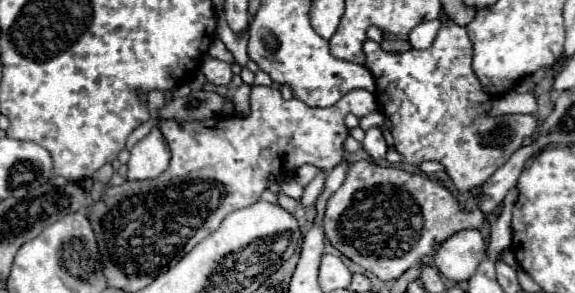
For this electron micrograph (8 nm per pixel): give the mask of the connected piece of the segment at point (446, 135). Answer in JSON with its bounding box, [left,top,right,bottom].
[364,20,538,192]

